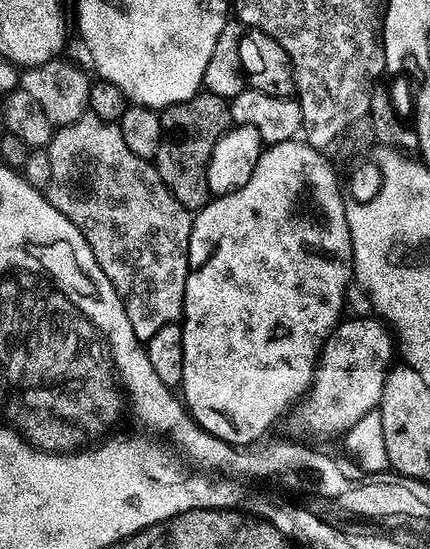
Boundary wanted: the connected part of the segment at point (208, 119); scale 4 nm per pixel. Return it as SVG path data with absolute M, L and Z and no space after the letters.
M201 90L196 95L163 109L160 121L164 137L154 161L156 169L170 194L174 194L174 198L182 202L184 208L195 214L213 199L208 167L214 146L218 146L218 142L234 124L229 101L218 98L218 94Z

